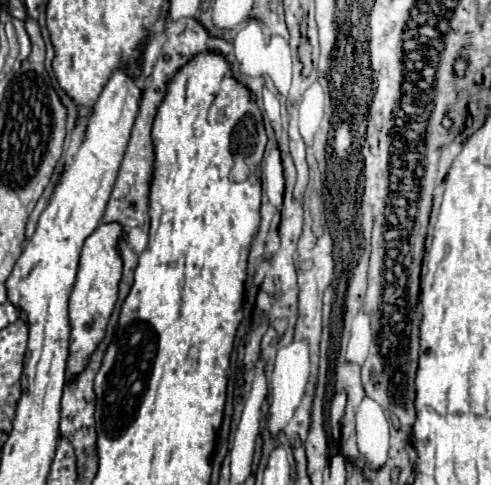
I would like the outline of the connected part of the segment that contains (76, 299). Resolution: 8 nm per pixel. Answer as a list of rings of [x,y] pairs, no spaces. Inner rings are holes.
[[[100,222],[98,228],[84,242],[76,284],[74,284],[70,306],[68,306],[70,310],[70,356],[68,356],[68,366],[66,366],[68,382],[76,380],[76,376],[84,372],[92,352],[96,350],[96,344],[104,340],[108,320],[118,300],[118,284],[122,280],[122,256],[118,248],[122,234],[124,234],[122,224]]]

